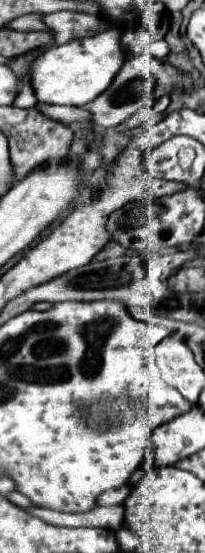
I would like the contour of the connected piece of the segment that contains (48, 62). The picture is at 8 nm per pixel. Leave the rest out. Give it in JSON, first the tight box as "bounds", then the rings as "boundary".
{"bounds":[29,30,125,106],"boundary":[[[105,30],[93,38],[73,40],[63,46],[53,46],[45,50],[29,68],[31,84],[35,96],[41,104],[67,104],[67,106],[85,106],[103,94],[111,80],[117,76],[119,68],[125,62],[125,54],[121,52],[121,32]]]}

